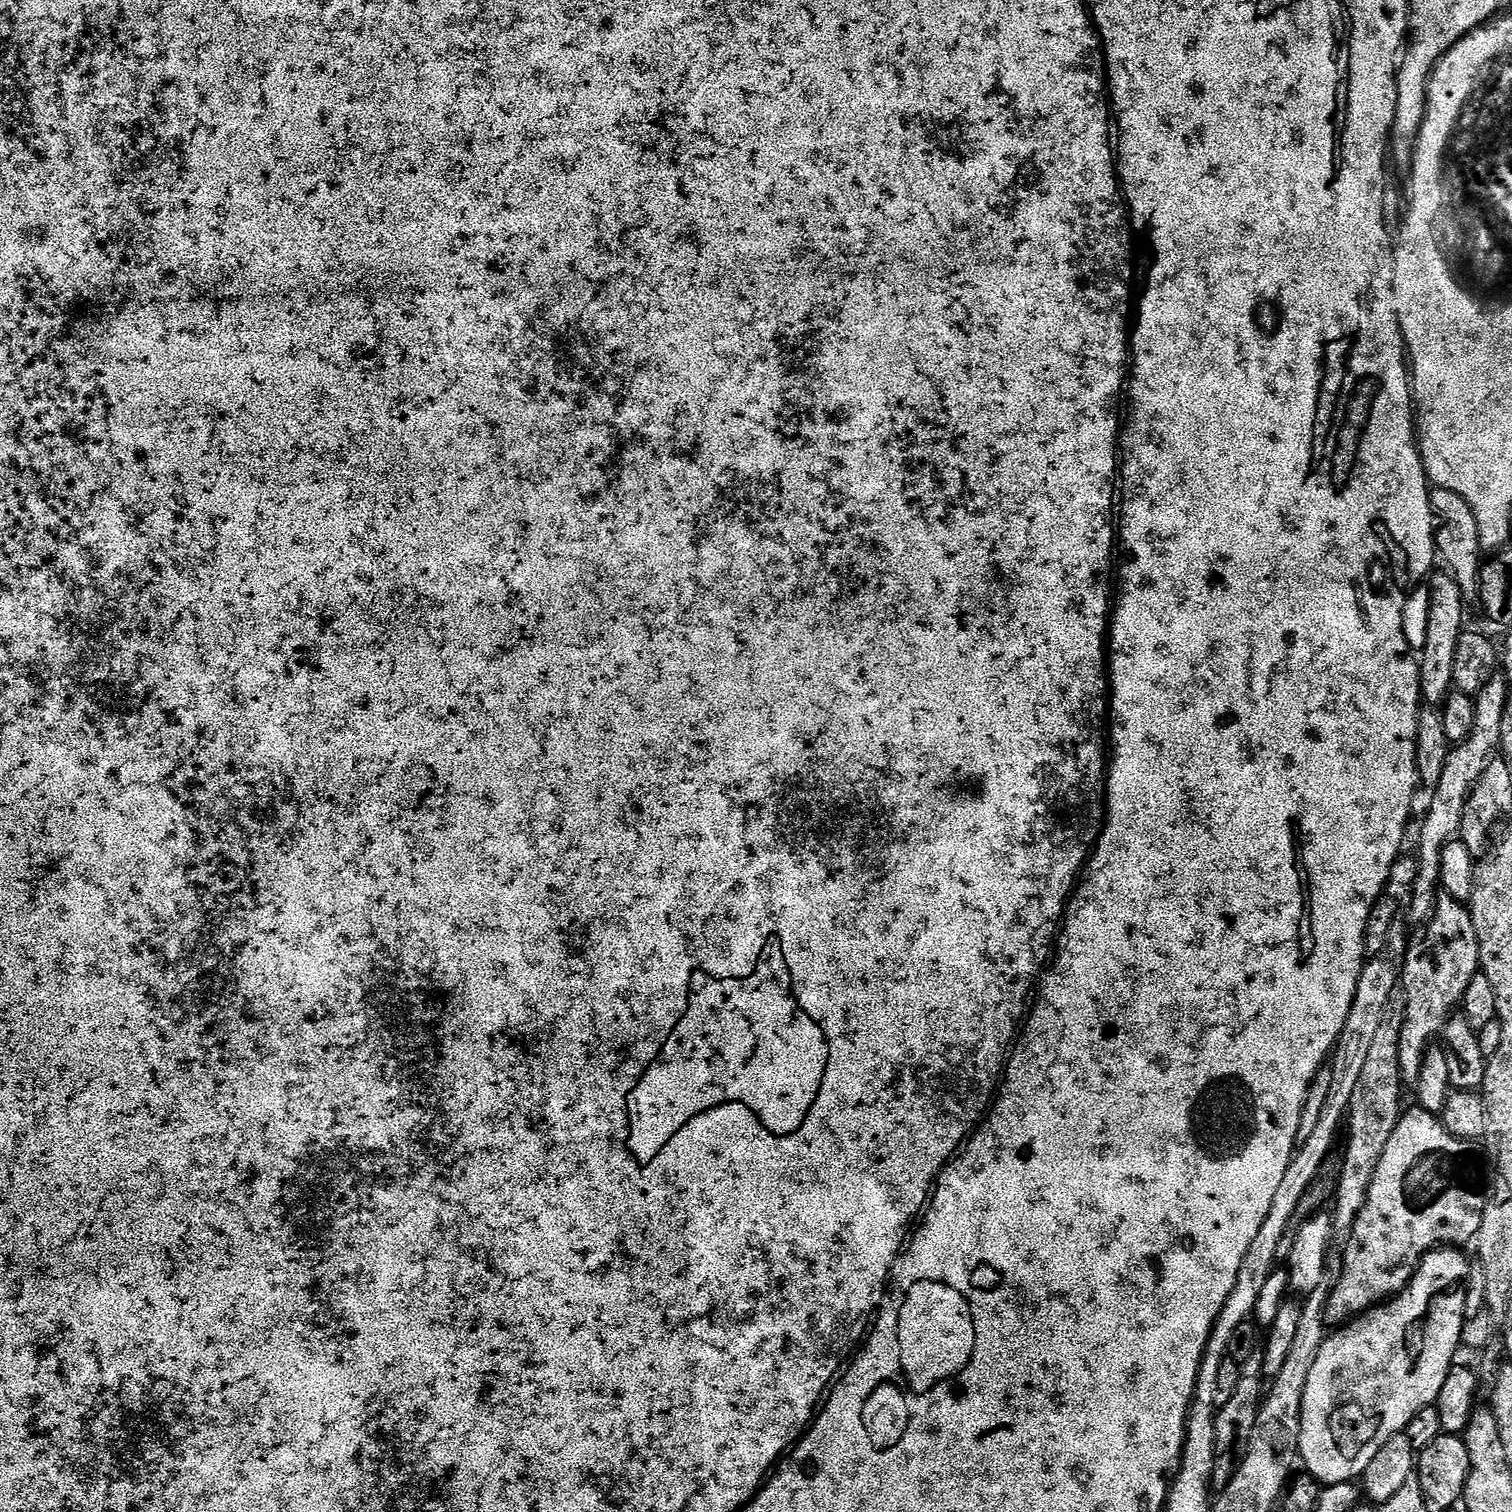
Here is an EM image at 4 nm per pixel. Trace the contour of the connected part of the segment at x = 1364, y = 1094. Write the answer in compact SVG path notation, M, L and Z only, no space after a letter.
M1403 991L1392 995L1392 1005L1388 1007L1388 1016L1382 1022L1378 1035L1374 1037L1366 1067L1358 1077L1358 1087L1354 1090L1354 1098L1350 1098L1350 1106L1346 1113L1346 1132L1348 1128L1348 1146L1344 1150L1344 1165L1340 1168L1340 1181L1334 1184L1334 1204L1336 1212L1331 1213L1332 1230L1337 1245L1347 1244L1352 1237L1354 1222L1366 1206L1366 1198L1374 1172L1378 1170L1378 1162L1382 1162L1382 1150L1386 1150L1386 1142L1398 1126L1402 1115L1400 1108L1400 1058L1398 1046L1402 1038L1402 1022L1406 998Z

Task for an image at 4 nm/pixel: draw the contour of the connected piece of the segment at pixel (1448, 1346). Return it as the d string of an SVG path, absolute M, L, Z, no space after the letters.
M1444 1246L1439 1250L1433 1250L1420 1261L1420 1268L1414 1274L1414 1278L1396 1296L1391 1297L1387 1302L1381 1302L1375 1308L1369 1308L1362 1316L1356 1317L1343 1330L1327 1337L1318 1350L1318 1358L1314 1358L1314 1367L1310 1369L1310 1379L1306 1381L1306 1394L1302 1394L1302 1438L1300 1439L1300 1460L1305 1464L1307 1475L1319 1480L1321 1485L1341 1484L1347 1480L1355 1481L1363 1477L1366 1466L1370 1466L1370 1461L1390 1438L1401 1435L1407 1429L1408 1424L1418 1414L1418 1410L1435 1405L1438 1394L1442 1390L1442 1382L1446 1382L1446 1374L1454 1367L1452 1360L1456 1356L1456 1351L1461 1351L1462 1337L1464 1334L1466 1306L1466 1294L1468 1293L1468 1279L1470 1278L1470 1266L1473 1261L1463 1256L1461 1249L1456 1246Z

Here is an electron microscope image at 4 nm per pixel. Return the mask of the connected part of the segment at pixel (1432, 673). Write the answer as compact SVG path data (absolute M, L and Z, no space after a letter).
M1437 571L1430 580L1432 589L1428 592L1428 625L1424 628L1424 656L1422 652L1419 657L1421 699L1430 706L1443 705L1448 693L1453 689L1455 655L1460 635L1466 628L1464 625L1466 603L1462 590L1452 574L1441 571L1440 573Z

